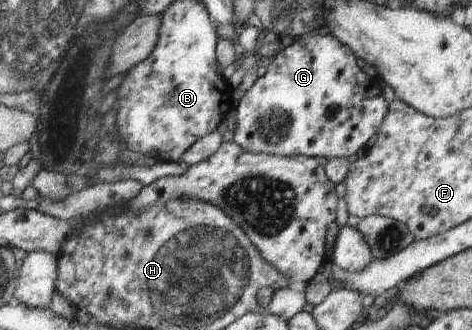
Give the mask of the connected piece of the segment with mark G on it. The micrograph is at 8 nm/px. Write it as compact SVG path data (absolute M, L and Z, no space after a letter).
M329 34L297 37L292 44L271 57L266 72L257 77L235 107L233 142L249 154L349 158L361 154L366 142L377 132L387 107L378 78L371 79L355 65L351 50Z

